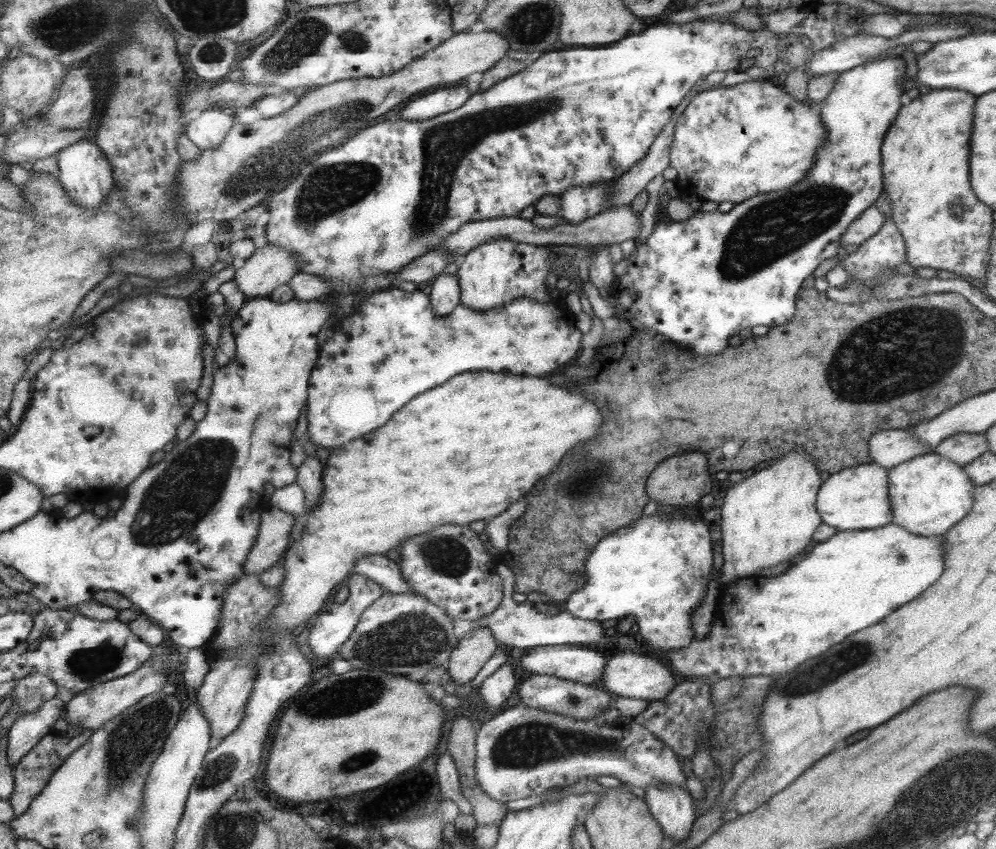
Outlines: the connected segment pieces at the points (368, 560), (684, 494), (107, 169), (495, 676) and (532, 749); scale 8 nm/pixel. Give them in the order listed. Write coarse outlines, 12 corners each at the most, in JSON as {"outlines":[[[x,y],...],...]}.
{"outlines":[[[383,555],[357,557],[353,572],[385,593],[411,592],[400,566]],[[701,452],[657,464],[645,494],[657,504],[687,508],[709,494]],[[93,141],[57,155],[61,184],[81,208],[114,189],[113,168]],[[508,660],[481,682],[485,704],[507,700],[517,680]],[[519,703],[479,726],[475,780],[504,803],[584,776],[686,789],[676,753],[610,706]]]}

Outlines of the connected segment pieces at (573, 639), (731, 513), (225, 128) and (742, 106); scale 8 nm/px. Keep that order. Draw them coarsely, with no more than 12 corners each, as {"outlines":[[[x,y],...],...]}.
{"outlines":[[[498,563],[503,600],[489,616],[473,620],[499,647],[595,644],[603,646],[601,621],[559,610],[539,613],[517,603],[513,573]],[[787,453],[728,490],[721,595],[821,524],[819,472]],[[211,108],[185,133],[202,151],[217,148],[235,116]],[[756,80],[698,92],[668,165],[735,205],[804,180],[826,128]]]}

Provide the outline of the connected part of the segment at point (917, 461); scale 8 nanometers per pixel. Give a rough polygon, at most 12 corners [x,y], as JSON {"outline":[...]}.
{"outline":[[928,453],[887,470],[891,523],[939,537],[972,510],[963,467]]}

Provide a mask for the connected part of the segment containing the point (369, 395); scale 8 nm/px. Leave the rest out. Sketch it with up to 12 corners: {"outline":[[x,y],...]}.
{"outline":[[370,294],[310,378],[323,449],[461,372],[547,374],[582,334],[561,303],[432,312]]}

